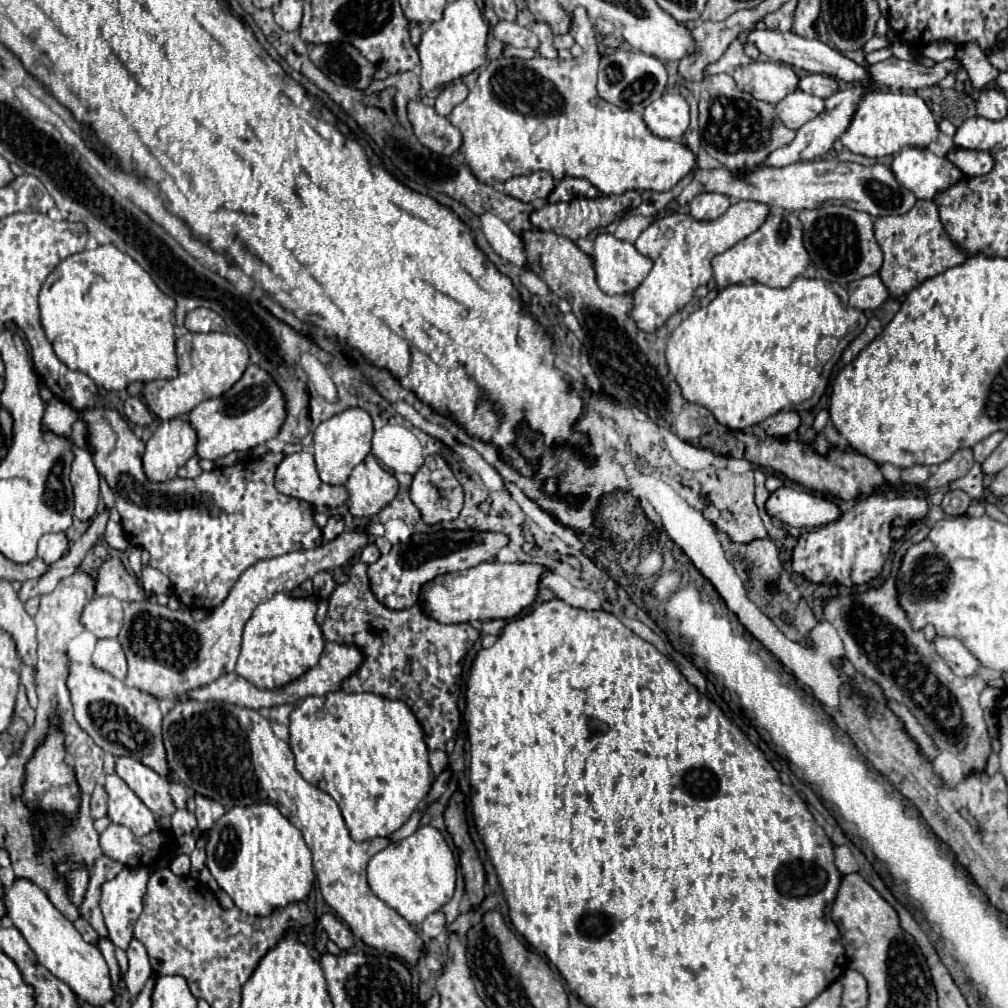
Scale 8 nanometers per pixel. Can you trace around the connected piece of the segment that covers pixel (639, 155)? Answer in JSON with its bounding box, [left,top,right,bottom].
[449,7,697,195]

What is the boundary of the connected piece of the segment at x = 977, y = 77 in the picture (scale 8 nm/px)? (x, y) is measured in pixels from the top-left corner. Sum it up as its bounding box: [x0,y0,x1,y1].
[957,41,1001,89]

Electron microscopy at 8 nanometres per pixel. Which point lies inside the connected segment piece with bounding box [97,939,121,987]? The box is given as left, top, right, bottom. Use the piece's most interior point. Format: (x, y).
(105, 945)

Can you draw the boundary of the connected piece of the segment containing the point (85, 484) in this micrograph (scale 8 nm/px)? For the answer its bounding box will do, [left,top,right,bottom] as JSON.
[71,447,99,521]

